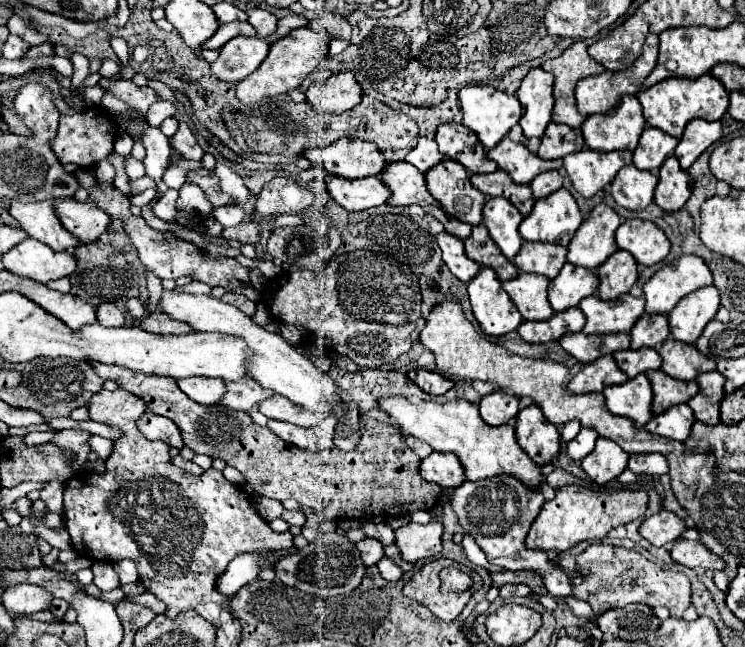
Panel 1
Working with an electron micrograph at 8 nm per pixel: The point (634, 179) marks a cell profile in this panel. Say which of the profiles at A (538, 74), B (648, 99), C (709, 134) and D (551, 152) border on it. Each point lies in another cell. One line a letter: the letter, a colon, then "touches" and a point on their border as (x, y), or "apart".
A: apart
B: apart
C: apart
D: apart

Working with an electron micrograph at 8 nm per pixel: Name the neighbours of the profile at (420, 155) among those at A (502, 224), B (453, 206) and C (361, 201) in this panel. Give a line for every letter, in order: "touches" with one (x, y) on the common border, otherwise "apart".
A: apart
B: touches (434, 165)
C: apart

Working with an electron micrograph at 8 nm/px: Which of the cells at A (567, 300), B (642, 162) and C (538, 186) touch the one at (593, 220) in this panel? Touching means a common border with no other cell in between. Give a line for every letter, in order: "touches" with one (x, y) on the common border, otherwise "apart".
A: touches (579, 265)
B: apart
C: apart

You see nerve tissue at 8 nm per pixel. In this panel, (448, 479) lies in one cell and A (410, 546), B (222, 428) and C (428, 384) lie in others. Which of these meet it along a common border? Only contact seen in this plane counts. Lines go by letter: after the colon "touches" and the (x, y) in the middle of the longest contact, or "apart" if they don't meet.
A: apart
B: touches (426, 479)
C: apart

